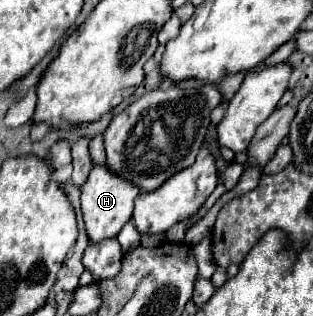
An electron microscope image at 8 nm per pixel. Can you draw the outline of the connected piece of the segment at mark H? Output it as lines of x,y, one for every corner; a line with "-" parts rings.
95,164
91,168
87,182
81,186
81,212
83,212
85,228
87,228
91,242
101,242
105,238
113,238
119,234
123,224
131,218
133,202
137,194
139,190
131,182
125,182
123,178
109,174
109,166

